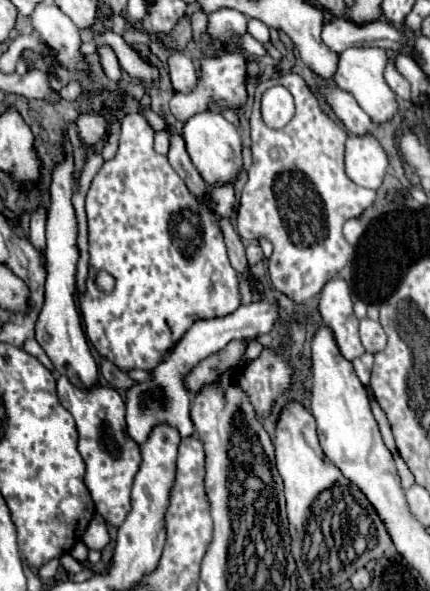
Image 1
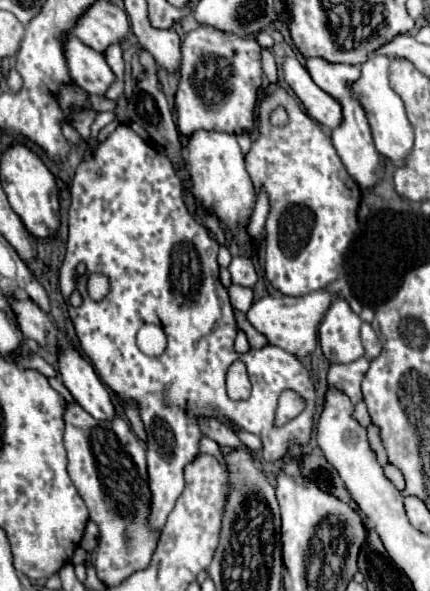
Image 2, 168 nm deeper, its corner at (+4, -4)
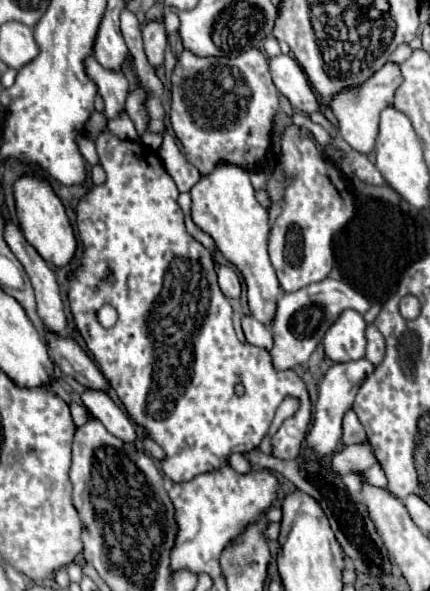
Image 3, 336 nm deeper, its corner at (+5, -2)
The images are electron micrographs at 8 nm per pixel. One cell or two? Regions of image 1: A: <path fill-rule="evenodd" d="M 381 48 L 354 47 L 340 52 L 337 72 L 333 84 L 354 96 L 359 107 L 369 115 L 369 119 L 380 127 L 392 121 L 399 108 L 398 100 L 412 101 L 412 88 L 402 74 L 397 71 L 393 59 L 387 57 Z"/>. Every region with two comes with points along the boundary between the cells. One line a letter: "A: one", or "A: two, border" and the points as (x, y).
A: two, border (389, 59), (386, 63), (383, 77), (399, 98)

